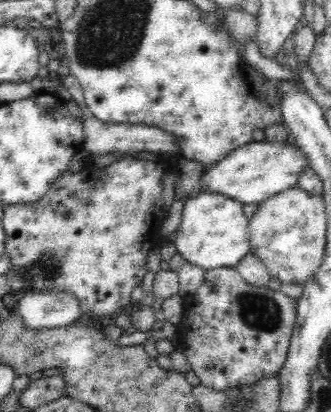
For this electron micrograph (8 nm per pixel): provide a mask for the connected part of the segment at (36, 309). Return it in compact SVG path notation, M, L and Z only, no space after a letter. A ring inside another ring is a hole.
M27 292L19 301L18 313L23 318L24 329L28 331L67 327L80 317L77 298L61 292Z

